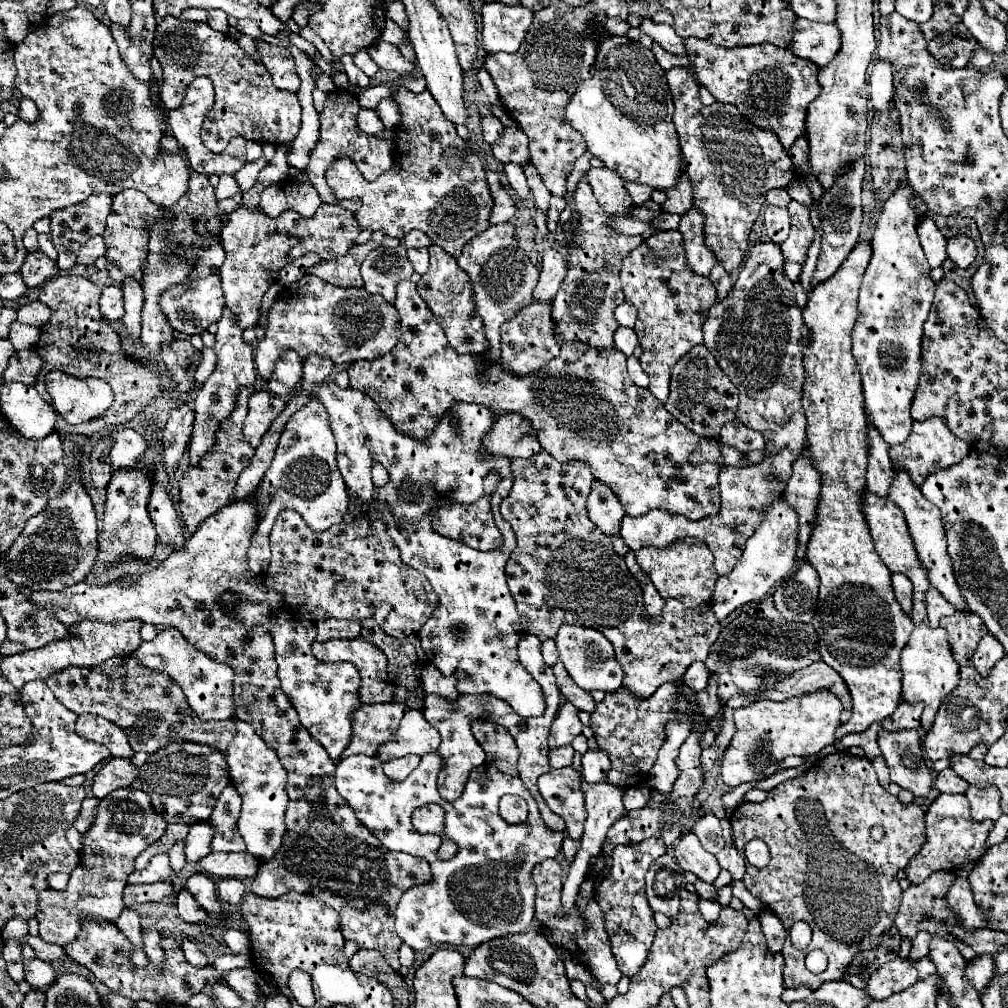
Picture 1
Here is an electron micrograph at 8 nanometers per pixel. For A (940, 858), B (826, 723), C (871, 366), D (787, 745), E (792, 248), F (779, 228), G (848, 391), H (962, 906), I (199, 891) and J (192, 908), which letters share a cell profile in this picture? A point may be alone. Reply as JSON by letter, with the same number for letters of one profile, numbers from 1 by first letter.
{"A":1,"B":2,"C":3,"D":2,"E":4,"F":5,"G":6,"H":7,"I":8,"J":9}

